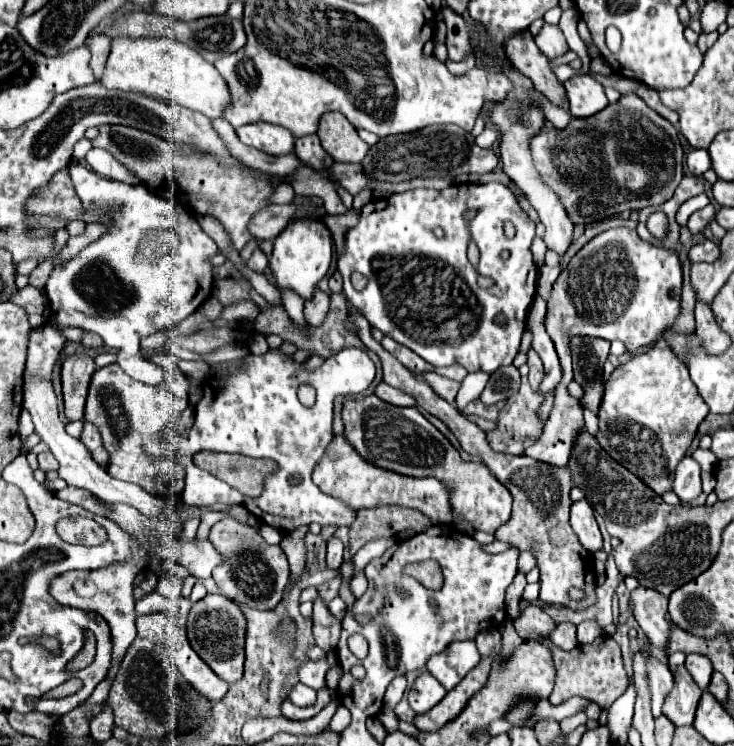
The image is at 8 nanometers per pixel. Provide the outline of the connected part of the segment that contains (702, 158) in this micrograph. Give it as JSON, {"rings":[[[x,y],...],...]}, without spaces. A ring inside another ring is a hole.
{"rings":[[[692,150],[688,156],[686,156],[686,164],[688,164],[688,170],[696,176],[702,176],[710,166],[710,156],[708,156],[708,150]]]}

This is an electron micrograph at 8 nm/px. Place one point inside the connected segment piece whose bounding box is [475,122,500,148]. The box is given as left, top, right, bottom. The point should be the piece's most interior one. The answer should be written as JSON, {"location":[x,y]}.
{"location":[490,135]}

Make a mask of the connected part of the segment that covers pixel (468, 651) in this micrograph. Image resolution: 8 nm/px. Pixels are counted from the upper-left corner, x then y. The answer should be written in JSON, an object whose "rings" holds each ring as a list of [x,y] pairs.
{"rings":[[[452,642],[444,652],[428,658],[428,672],[446,688],[452,690],[476,664],[480,662],[480,654],[474,642]]]}

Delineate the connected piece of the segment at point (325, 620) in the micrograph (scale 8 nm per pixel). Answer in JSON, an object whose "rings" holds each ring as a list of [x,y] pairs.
{"rings":[[[318,598],[314,600],[314,640],[322,650],[334,650],[340,640],[340,622],[328,612],[326,604]]]}

